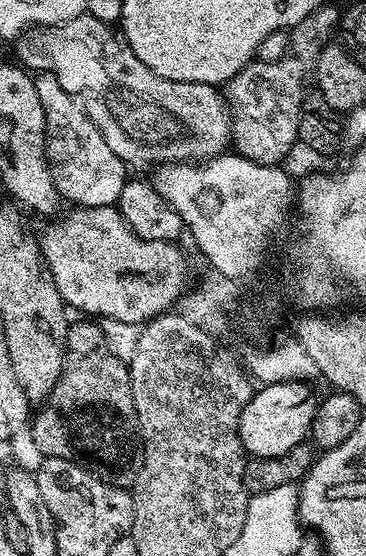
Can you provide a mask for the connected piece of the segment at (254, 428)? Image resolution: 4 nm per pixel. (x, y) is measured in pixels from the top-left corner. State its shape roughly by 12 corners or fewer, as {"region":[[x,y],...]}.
{"region":[[307,381],[257,388],[240,416],[245,454],[277,457],[309,436]]}

